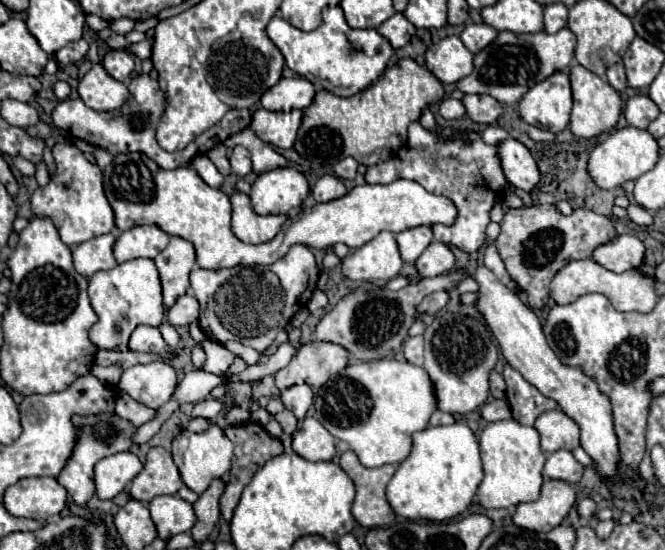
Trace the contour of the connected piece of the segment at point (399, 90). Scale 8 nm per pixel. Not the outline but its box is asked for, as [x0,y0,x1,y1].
[294,58,442,172]

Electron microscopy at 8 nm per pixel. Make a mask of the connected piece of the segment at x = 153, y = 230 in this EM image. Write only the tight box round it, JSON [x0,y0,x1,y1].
[114,226,168,262]

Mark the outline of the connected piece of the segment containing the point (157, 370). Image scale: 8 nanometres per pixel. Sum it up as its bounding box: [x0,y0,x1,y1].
[118,362,176,408]

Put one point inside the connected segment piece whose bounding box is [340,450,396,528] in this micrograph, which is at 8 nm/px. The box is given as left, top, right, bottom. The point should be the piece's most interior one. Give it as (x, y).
(371, 509)

